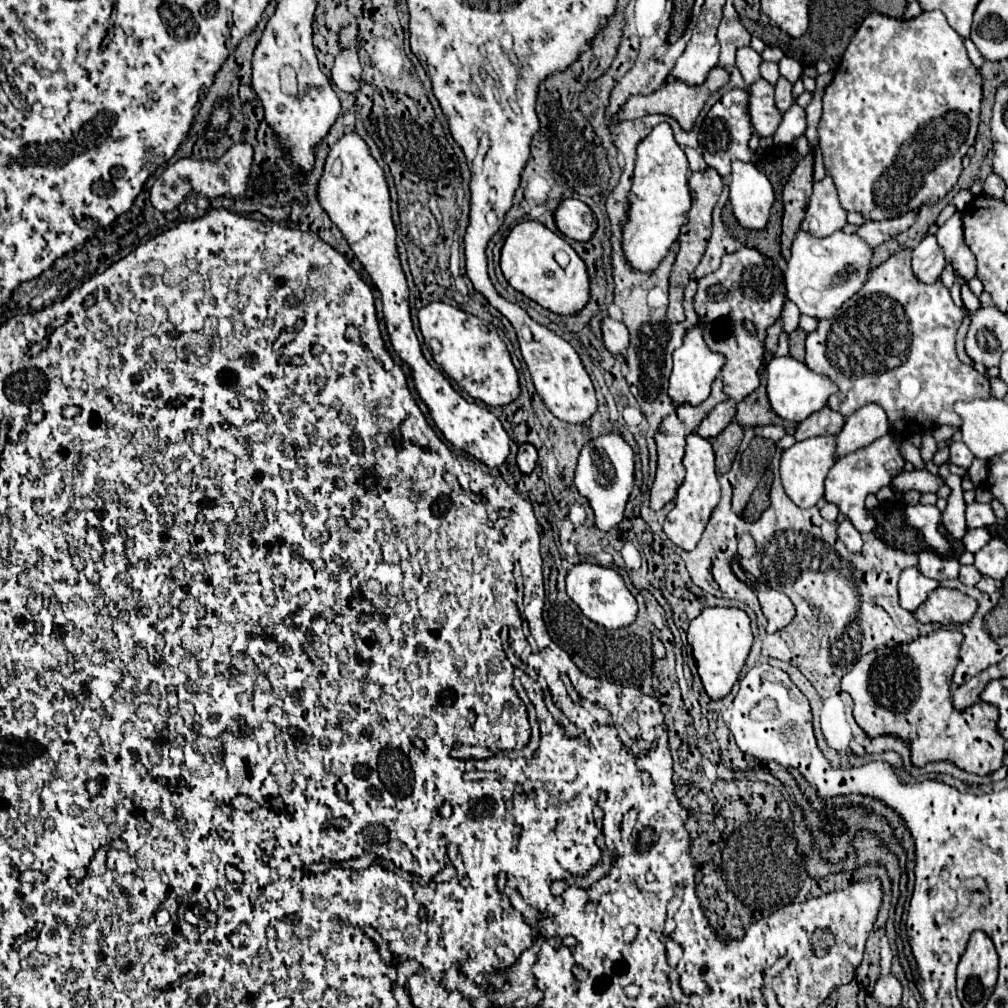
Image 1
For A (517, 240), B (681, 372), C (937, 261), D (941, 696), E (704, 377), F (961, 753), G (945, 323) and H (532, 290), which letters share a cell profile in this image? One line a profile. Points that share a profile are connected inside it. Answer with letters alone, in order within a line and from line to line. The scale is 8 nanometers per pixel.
A H
B E
C
D F
G

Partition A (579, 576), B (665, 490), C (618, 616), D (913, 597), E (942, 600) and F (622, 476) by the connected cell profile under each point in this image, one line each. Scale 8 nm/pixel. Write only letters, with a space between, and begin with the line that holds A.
A C
B
D
E
F

